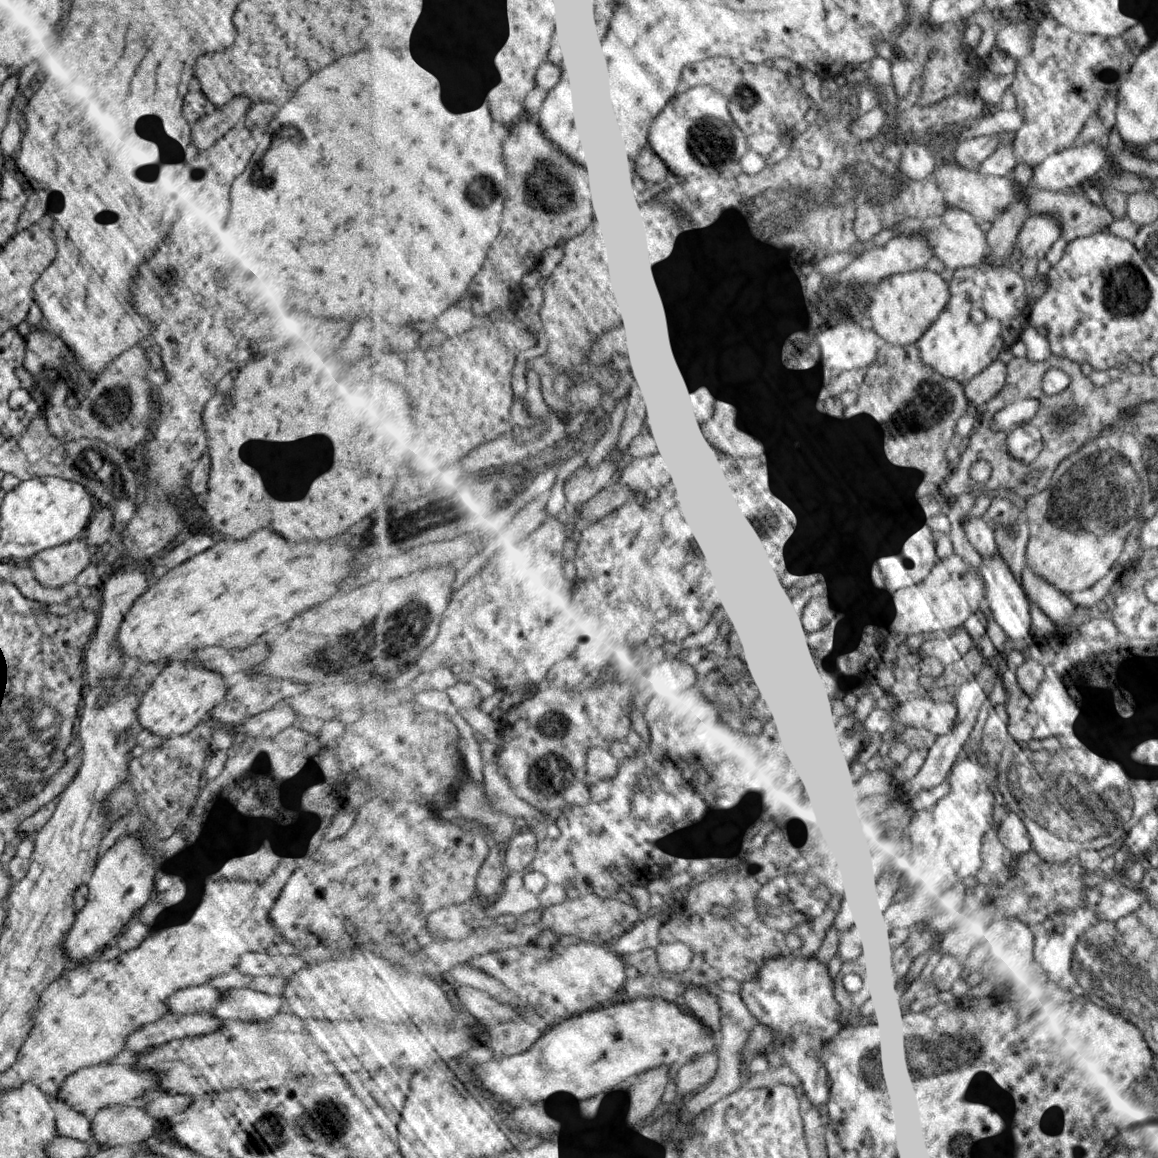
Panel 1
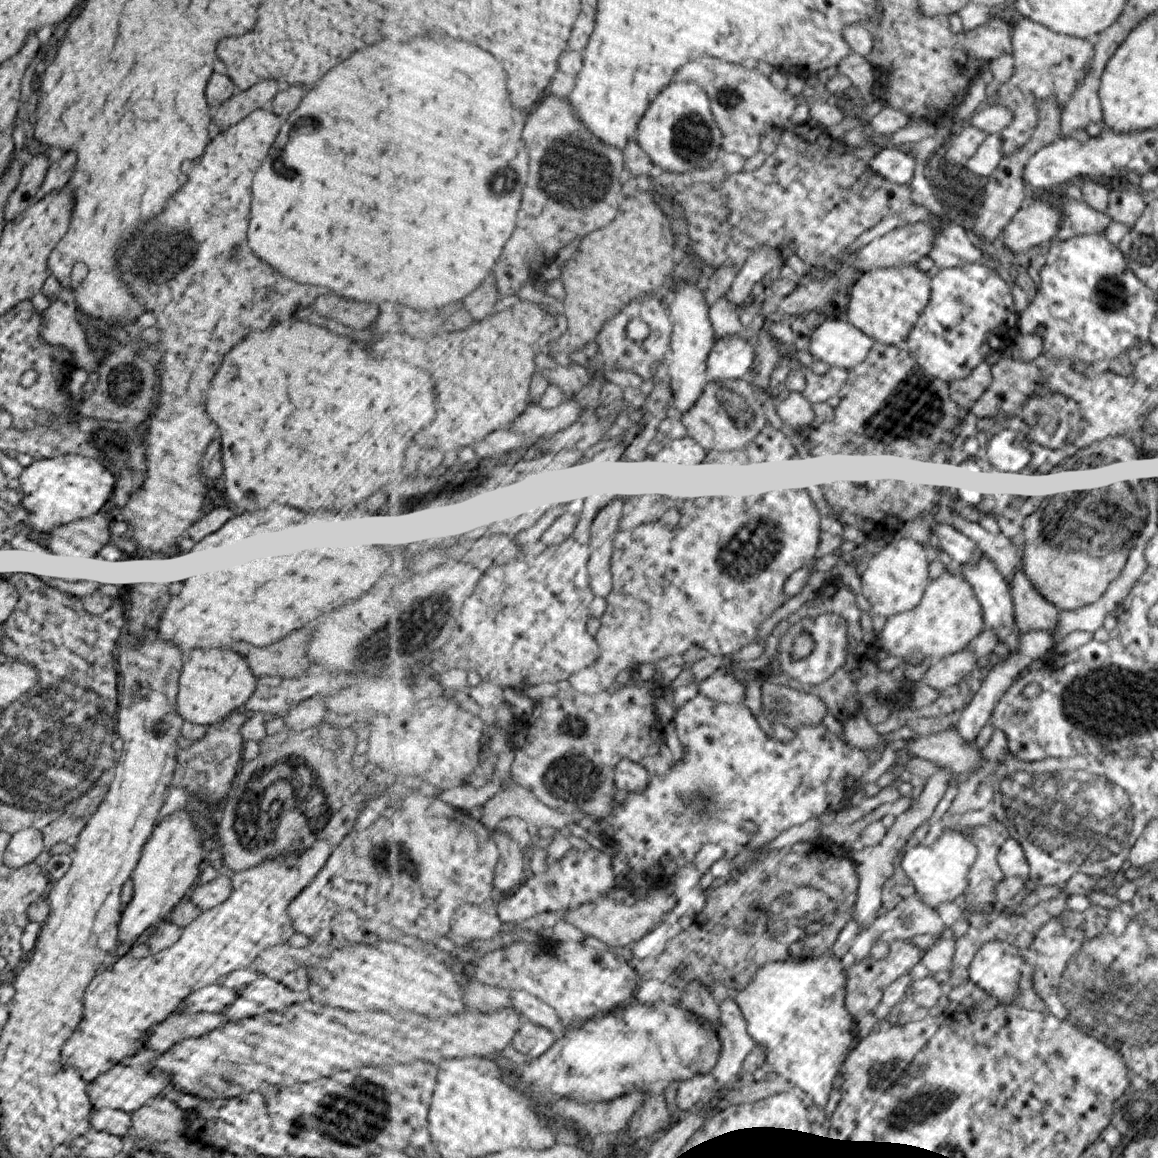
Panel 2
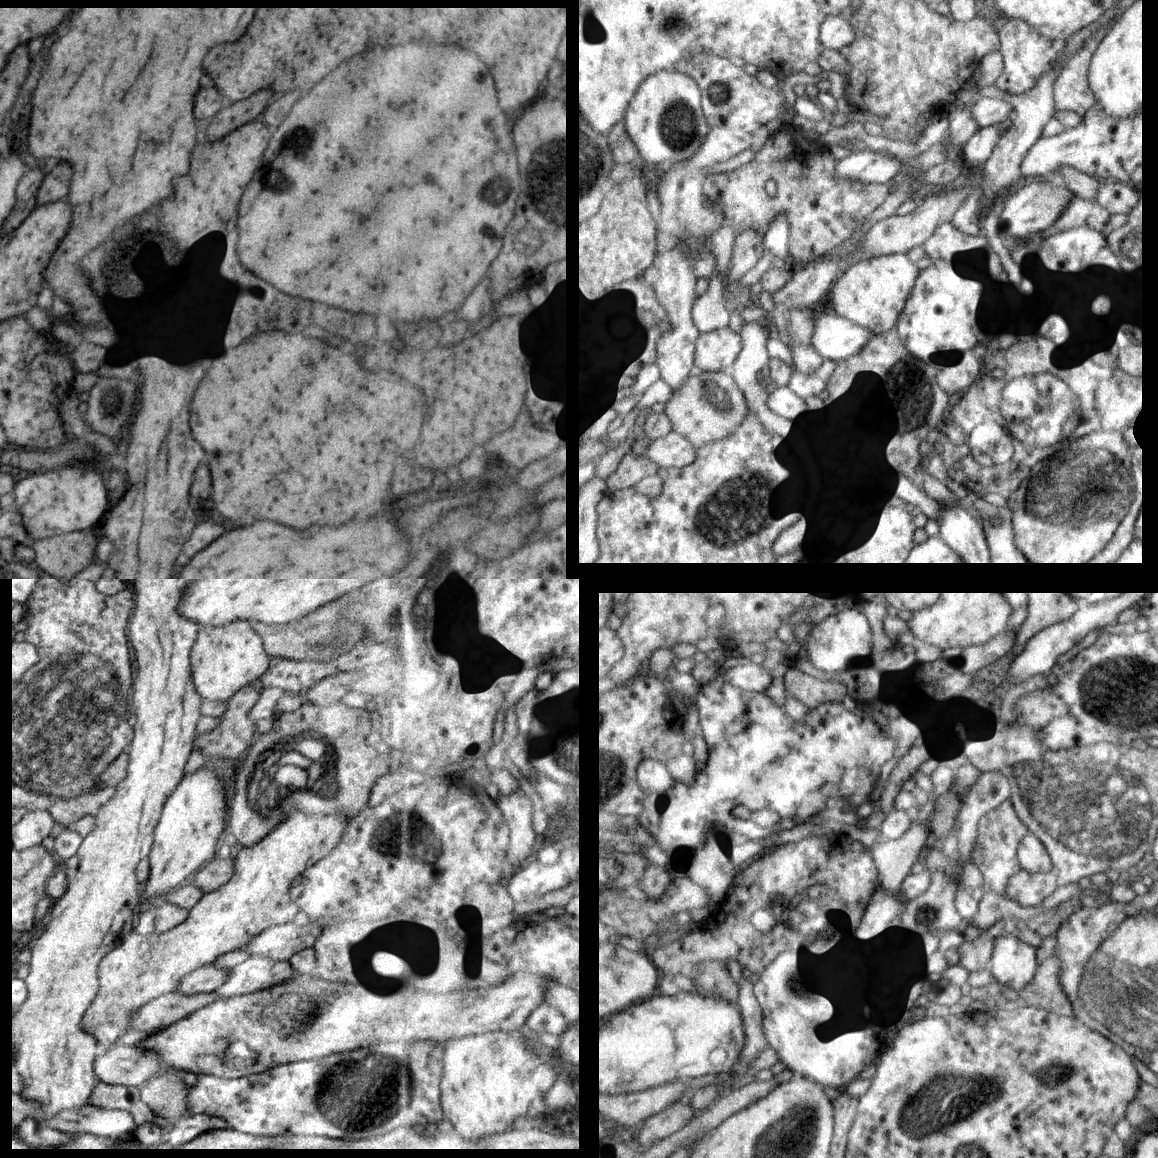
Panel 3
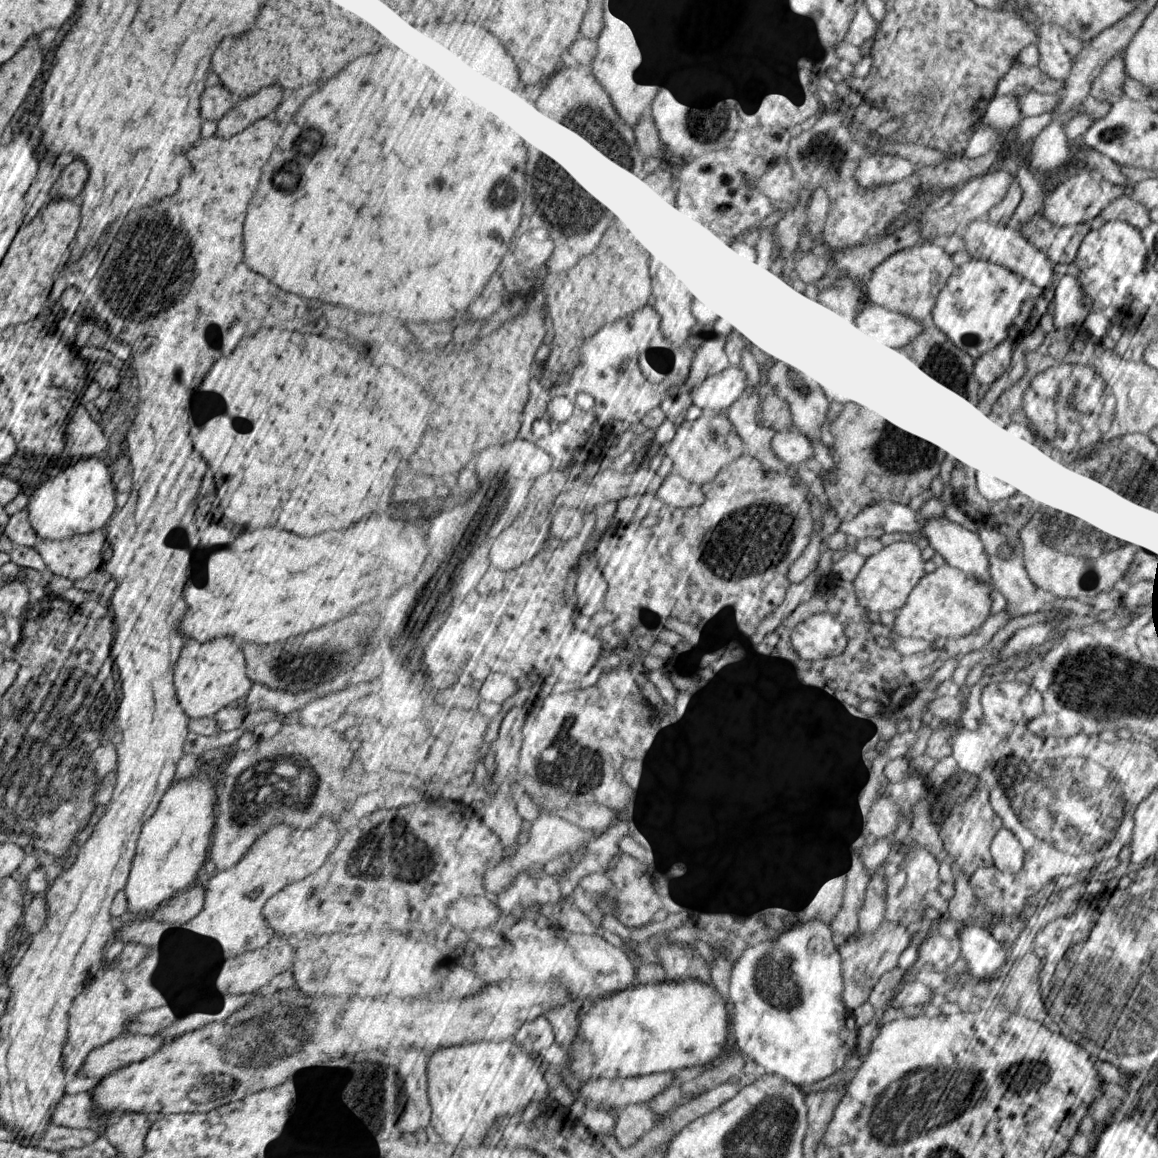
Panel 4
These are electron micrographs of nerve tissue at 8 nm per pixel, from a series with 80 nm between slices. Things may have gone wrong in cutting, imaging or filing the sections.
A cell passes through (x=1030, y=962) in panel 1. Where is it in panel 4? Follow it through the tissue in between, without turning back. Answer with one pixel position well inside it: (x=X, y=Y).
(x=985, y=956)

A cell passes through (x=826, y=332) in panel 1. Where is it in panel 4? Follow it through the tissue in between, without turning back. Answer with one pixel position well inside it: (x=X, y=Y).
(x=882, y=329)

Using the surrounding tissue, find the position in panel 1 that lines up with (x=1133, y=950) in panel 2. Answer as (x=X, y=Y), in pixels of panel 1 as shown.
(x=1143, y=926)

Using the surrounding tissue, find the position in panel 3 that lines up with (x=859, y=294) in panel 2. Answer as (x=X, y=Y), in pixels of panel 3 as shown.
(x=843, y=288)

